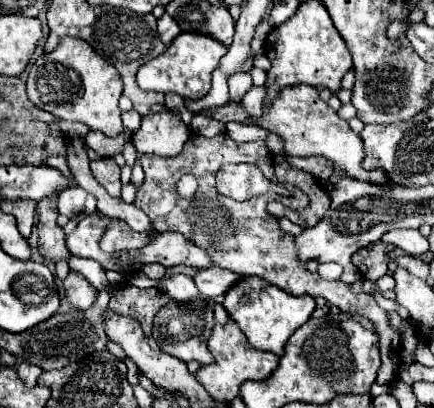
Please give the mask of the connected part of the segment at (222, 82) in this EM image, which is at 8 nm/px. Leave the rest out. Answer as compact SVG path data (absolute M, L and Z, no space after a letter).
M217 67L212 73L211 89L209 93L199 100L185 99L185 108L192 114L197 114L202 110L220 107L227 103L229 99L229 88L227 77L222 70Z

